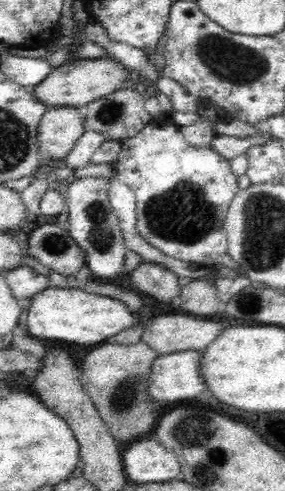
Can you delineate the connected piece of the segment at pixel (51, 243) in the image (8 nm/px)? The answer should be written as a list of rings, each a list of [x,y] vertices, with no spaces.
[[[45,223],[35,227],[26,242],[29,257],[53,272],[69,277],[85,265],[82,249],[59,225]]]

